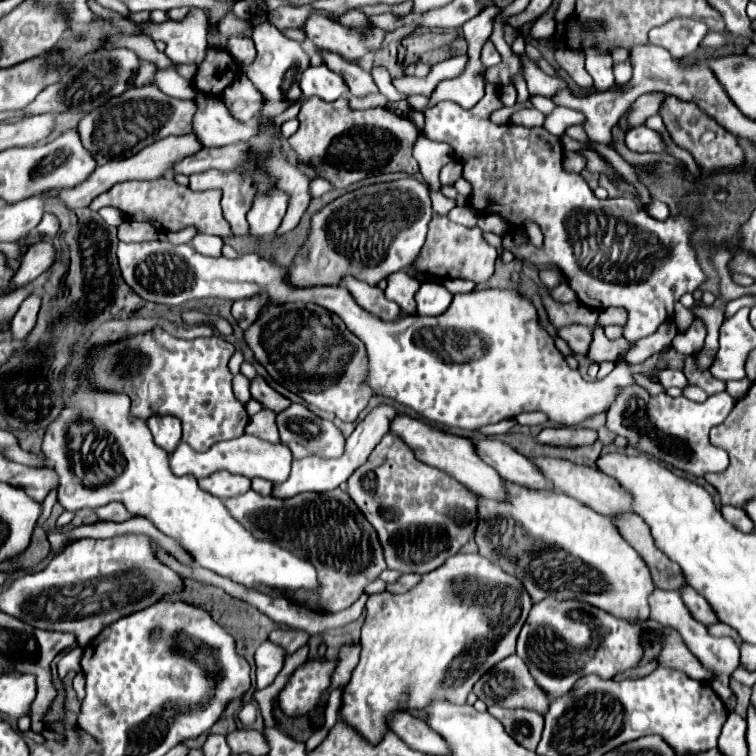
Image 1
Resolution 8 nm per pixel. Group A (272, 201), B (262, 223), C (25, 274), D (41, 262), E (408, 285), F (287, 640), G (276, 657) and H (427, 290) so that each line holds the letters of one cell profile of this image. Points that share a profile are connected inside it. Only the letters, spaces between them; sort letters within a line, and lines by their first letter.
A B
C D
E
F
G
H

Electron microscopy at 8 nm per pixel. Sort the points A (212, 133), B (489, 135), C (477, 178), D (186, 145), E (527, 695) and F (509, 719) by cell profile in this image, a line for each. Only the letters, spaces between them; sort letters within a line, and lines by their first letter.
A
B C
D
E
F

